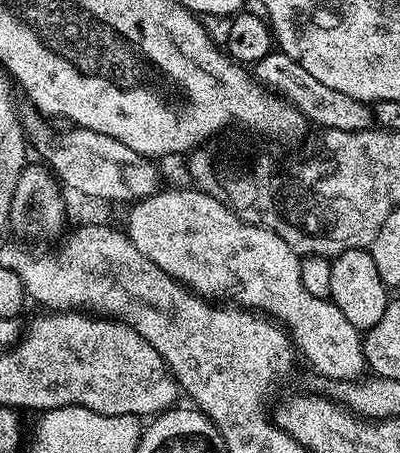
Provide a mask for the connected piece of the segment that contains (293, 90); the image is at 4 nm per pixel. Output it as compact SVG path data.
M270 52L264 60L256 63L255 78L262 86L272 93L290 102L296 110L303 115L306 123L323 126L328 130L342 130L343 132L359 132L370 129L375 119L370 103L360 102L343 92L335 92L335 88L327 88L320 80L315 80L307 68L303 68L291 56L280 52Z

